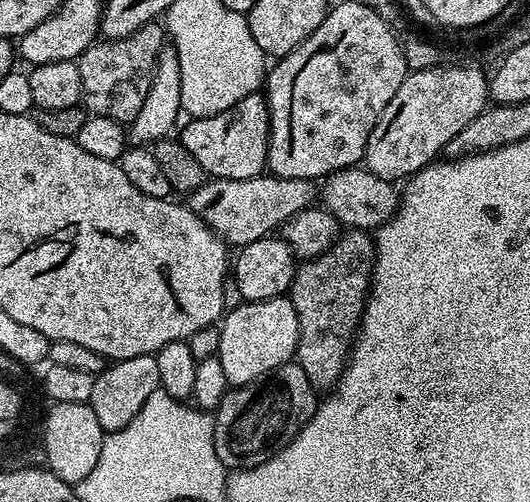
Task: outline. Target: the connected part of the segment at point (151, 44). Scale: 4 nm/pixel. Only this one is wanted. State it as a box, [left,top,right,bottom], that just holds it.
[77,23,165,123]

